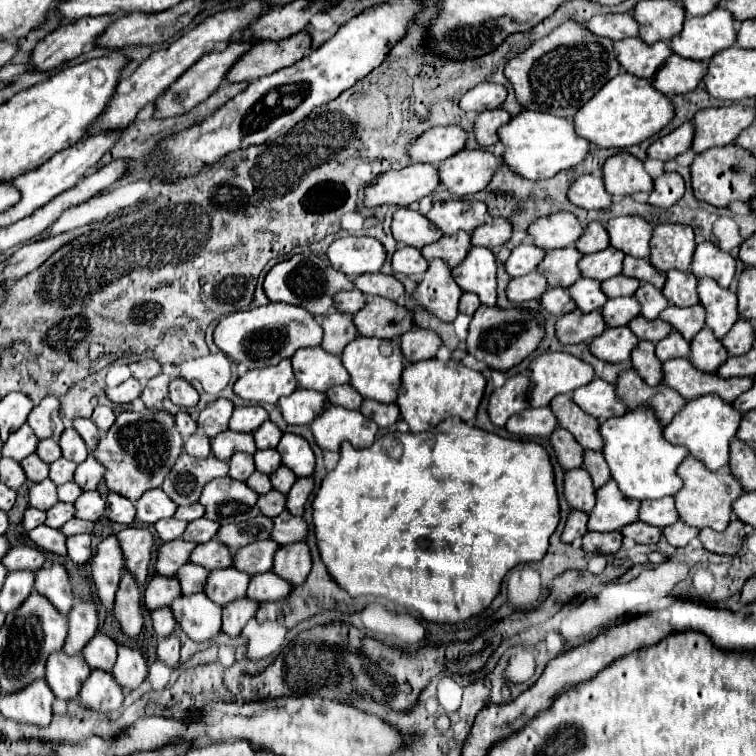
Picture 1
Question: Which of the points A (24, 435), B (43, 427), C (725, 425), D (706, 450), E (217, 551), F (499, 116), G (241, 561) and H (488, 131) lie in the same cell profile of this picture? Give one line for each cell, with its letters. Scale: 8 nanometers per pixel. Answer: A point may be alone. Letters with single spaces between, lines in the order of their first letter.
A
B
C D
E
F H
G

